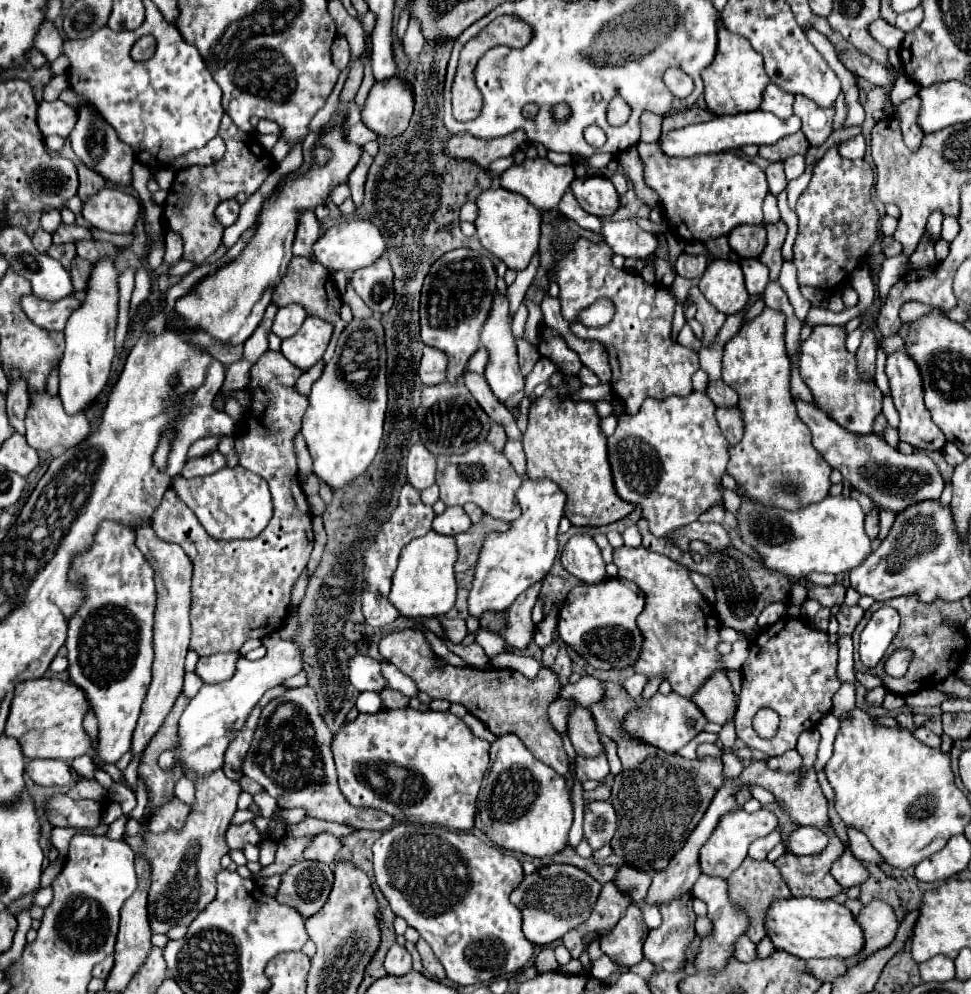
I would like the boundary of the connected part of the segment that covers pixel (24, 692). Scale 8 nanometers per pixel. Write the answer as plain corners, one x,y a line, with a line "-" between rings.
57,678
27,680
15,688
3,734
19,742
25,758
55,758
71,762
77,756
91,752
91,738
83,730
83,716
87,710
91,708
73,682

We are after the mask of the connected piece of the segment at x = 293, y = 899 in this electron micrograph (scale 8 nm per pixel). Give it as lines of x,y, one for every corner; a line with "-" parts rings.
301,860
281,876
277,900
295,906
305,918
317,914
329,898
333,886
333,868
323,862

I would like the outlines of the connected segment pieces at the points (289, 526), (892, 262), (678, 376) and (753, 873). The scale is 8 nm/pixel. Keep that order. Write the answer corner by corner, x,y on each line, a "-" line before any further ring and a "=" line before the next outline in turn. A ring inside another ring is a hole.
267,350
263,358
251,368
251,390
255,390
255,402
243,414
241,426
243,434
235,436
235,450
241,460
239,466
251,470
261,476
269,484
271,502
273,502
273,518
267,528
253,540
215,540
211,538
191,508
177,498
173,490
167,490
159,508
151,516
151,524
159,538
167,542
179,542
187,556
193,562
193,602
191,602
191,648
199,652
199,656
209,656
217,652
237,652
247,638
263,638
279,630
287,616
287,606
291,602
291,588
303,568
309,562
309,554
313,550
313,530
311,530
311,512
307,506
307,498
301,490
297,476
297,456
293,448
293,438
301,430
301,418
307,410
307,398
295,390
297,378
303,370
291,366
281,352
=
905,254
901,256
895,256
895,258
887,258
885,264
883,264
883,270
881,270
881,276
879,276
879,286
877,286
877,292
887,298
891,286
899,280
899,276
903,274
903,262
907,260
=
577,238
573,242
573,250
553,264
553,280
561,288
561,310
571,322
573,334
583,340
599,340
607,348
613,370
613,392
617,398
625,400
629,414
637,414
643,400
649,396
667,398
671,394
691,394
691,376
699,368
699,358
695,350
675,344
671,338
675,298
663,286
647,284
639,274
615,268
611,264
611,256
613,252
605,242
-
603,296
611,298
617,310
611,324
603,328
587,328
579,324
579,312
=
751,858
743,860
739,870
735,870
735,874
731,876
731,882
727,882
727,884
729,884
731,900
745,906
745,910
751,914
751,930
747,932
747,936
757,944
765,936
765,916
767,916
769,906
779,898
791,898
791,890
787,886
787,882
783,880
779,868
773,862
769,862
769,860
757,862

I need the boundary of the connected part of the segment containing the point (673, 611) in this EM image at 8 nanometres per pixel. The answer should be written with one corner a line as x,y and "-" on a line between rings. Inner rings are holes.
621,546
613,550
613,562
619,568
619,578
627,578
635,582
645,594
645,608
639,616
639,630
643,630
643,654
635,662
633,670
647,674
649,678
655,678
657,674
665,672
667,680
671,682
673,692
677,692
679,696
693,694
705,682
705,626
717,626
717,620
713,620
713,616
709,618
711,622
707,622
709,612
703,612
701,608
701,606
711,606
711,604
705,602
701,592
691,582
689,570
667,556
649,552
643,546
637,546
637,548

